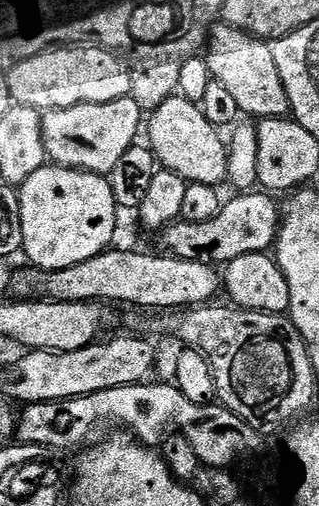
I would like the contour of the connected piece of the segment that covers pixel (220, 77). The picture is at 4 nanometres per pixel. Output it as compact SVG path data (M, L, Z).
M218 25L214 31L208 32L207 50L203 58L207 61L214 80L235 97L242 116L254 115L253 119L260 121L279 119L290 114L287 89L283 89L279 69L275 69L272 46L266 40L234 27Z

